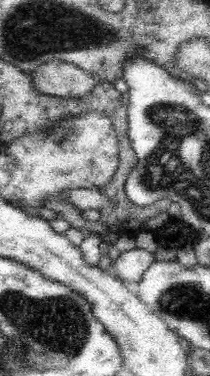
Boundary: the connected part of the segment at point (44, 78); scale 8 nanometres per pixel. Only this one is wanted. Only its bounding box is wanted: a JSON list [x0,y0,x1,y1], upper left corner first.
[28,59,100,99]

